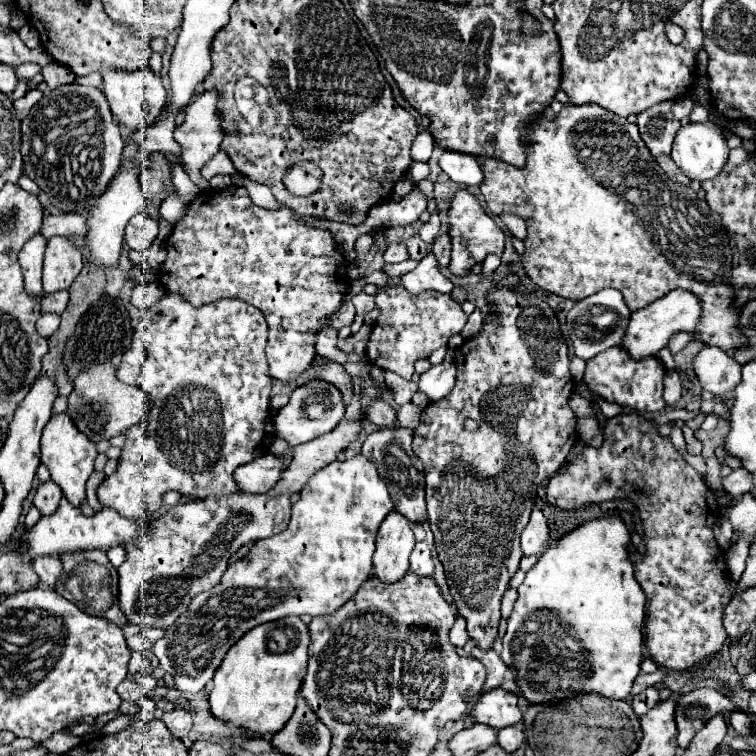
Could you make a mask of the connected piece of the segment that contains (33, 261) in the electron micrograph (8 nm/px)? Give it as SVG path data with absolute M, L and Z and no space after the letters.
M36 234L30 238L24 248L20 250L20 266L24 274L24 290L30 292L30 296L44 296L42 290L42 256L44 256L46 240L42 234Z

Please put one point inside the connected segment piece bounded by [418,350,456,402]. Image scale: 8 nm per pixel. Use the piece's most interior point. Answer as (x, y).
(436, 383)

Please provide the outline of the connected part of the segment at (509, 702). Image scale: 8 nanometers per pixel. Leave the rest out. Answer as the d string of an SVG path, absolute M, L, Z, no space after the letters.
M492 688L484 690L470 712L476 724L488 724L494 730L514 726L522 720L522 712L518 708L518 698L506 690Z

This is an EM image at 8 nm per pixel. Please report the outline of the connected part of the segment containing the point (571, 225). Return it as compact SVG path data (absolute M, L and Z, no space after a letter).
M570 104L564 106L564 112L560 112L556 120L548 122L540 116L528 130L532 134L532 146L528 150L526 168L516 168L494 158L480 160L484 168L480 190L488 210L508 210L526 222L526 250L520 260L524 272L536 286L574 302L604 288L616 288L622 292L630 310L640 310L654 300L660 300L670 290L682 288L702 300L702 316L696 330L680 332L670 338L667 346L673 355L696 338L706 346L718 346L724 352L748 346L748 338L736 324L738 310L732 308L736 298L732 280L728 280L732 274L732 248L728 232L720 224L720 216L714 214L712 220L712 210L706 200L700 200L690 186L676 184L660 172L660 166L648 152L636 124L594 104Z

